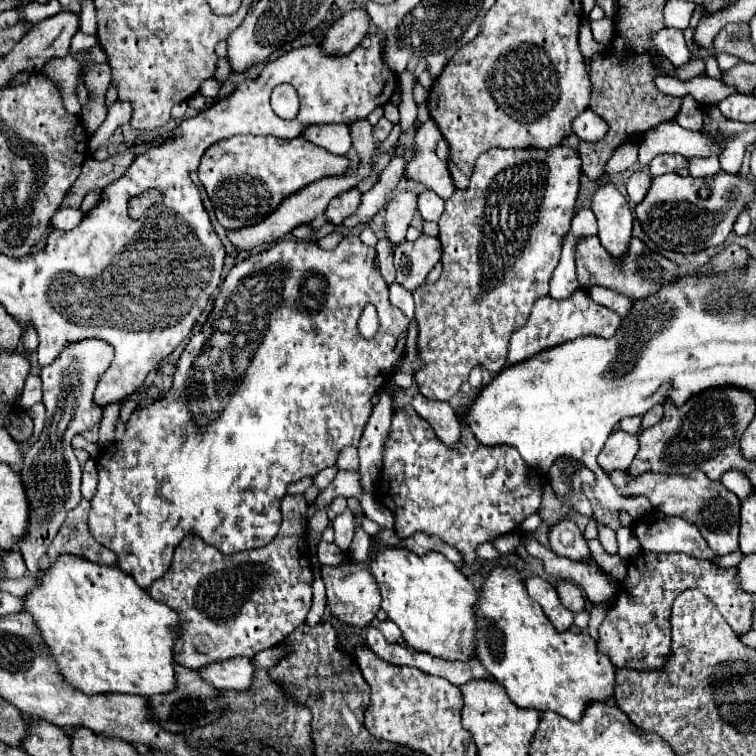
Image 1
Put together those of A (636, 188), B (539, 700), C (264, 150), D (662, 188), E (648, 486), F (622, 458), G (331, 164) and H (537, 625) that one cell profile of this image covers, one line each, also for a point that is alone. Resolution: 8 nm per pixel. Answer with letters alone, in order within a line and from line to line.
A
B H
C G
D
E
F

